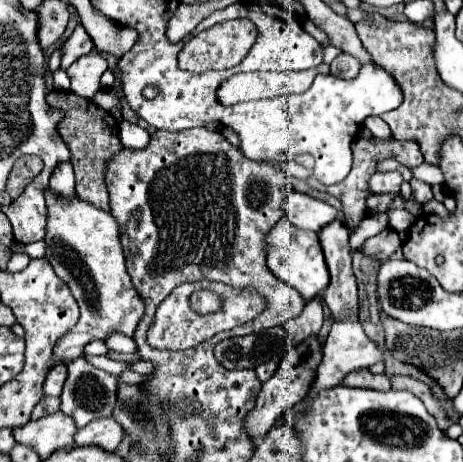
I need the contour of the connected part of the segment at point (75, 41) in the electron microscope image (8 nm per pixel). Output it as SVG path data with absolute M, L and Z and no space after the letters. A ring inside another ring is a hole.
M77 26L75 32L63 42L63 56L61 56L61 70L67 70L79 56L93 52L95 44L85 32L83 26Z

